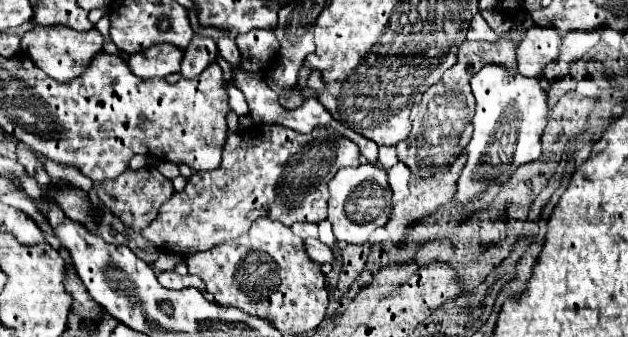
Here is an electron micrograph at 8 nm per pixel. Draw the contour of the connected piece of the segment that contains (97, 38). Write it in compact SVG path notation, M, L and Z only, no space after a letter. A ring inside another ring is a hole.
M39 24L21 38L21 50L57 82L69 82L77 78L93 54L103 50L103 34L97 28L89 32L73 32L73 28L41 28Z

